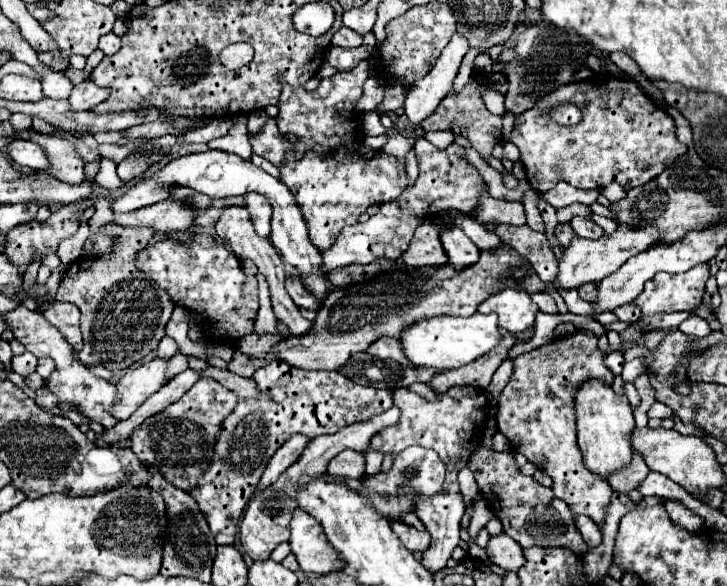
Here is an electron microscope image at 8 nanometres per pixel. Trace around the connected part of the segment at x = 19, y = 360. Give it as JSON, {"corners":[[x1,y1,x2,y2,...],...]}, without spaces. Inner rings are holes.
{"corners":[[25,352,21,356,13,356,13,362,11,362,11,370,21,374,21,376,27,376,27,374,35,372,35,366,37,366,37,358,29,352]]}

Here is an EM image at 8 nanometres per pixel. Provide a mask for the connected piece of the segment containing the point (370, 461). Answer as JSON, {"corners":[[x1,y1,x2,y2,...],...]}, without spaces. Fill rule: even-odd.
{"corners":[[367,450,367,452,365,452,366,474,371,475,373,472,380,472,383,458,383,453,379,451]]}

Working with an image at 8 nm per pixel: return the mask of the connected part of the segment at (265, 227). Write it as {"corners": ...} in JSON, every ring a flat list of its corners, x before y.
{"corners":[[251,192,247,194,247,206,245,206,251,214,251,220,253,220,253,226,255,226,255,232,261,236,261,238,267,238,271,234,271,228,269,228,269,220,271,220,271,204,257,192]]}

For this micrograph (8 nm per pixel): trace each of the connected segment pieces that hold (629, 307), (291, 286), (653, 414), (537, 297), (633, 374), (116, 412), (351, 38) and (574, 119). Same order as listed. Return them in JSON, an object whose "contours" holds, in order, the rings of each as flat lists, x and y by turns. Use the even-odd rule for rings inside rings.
{"contours":[[[631,302,631,304,625,304,625,306,619,306,615,310,617,318,623,320,623,322,637,322,641,318,641,310]],[[287,278,285,284,287,284,287,290,289,290,291,300,293,300,299,308,305,308,305,310,311,310,311,312,319,310,321,300,315,298,305,286,301,286,301,282,299,282,297,278]],[[655,402,655,404,653,404,651,408,649,408,649,411,647,413,649,419,651,418,659,418,659,419,671,418,672,419,673,416,671,416,671,414,673,414,674,416,673,410,671,410,669,406,665,406,663,402]],[[538,292,532,294,531,299,539,306,541,312,547,312,547,314,559,314,559,312,557,312,557,306,555,306,555,300,553,300,549,293]],[[635,358,631,362,625,362,625,368,621,372,621,376,623,376,625,382,633,382,639,374,645,374,645,364,643,364,641,358]],[[155,358,121,376,117,382,119,400,117,406,113,406,113,416,117,420,127,420,151,394,167,384,165,372,169,360,171,358]],[[341,28,337,30,337,34,333,34,333,46,341,46,341,48,357,48,363,44,363,38,353,32,351,28]],[[559,104,553,106,549,112,549,118,561,126,577,126,581,122,581,110,575,104]]]}

